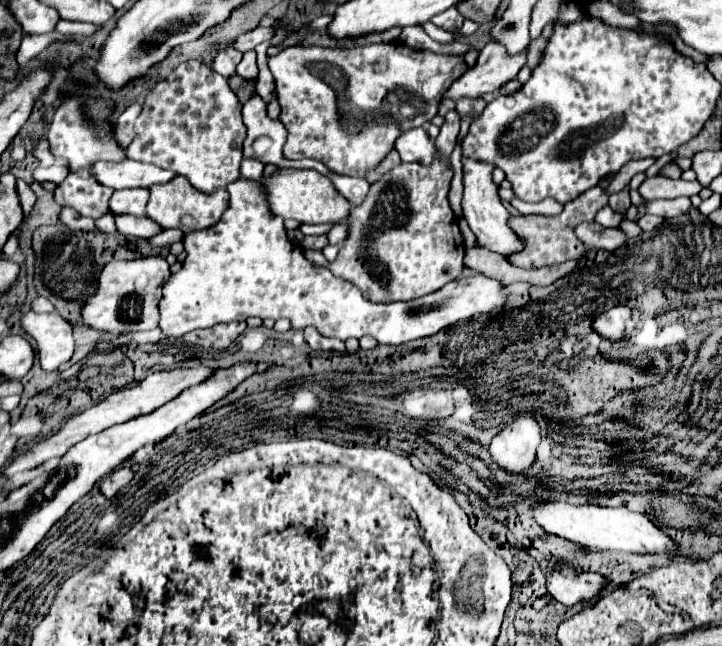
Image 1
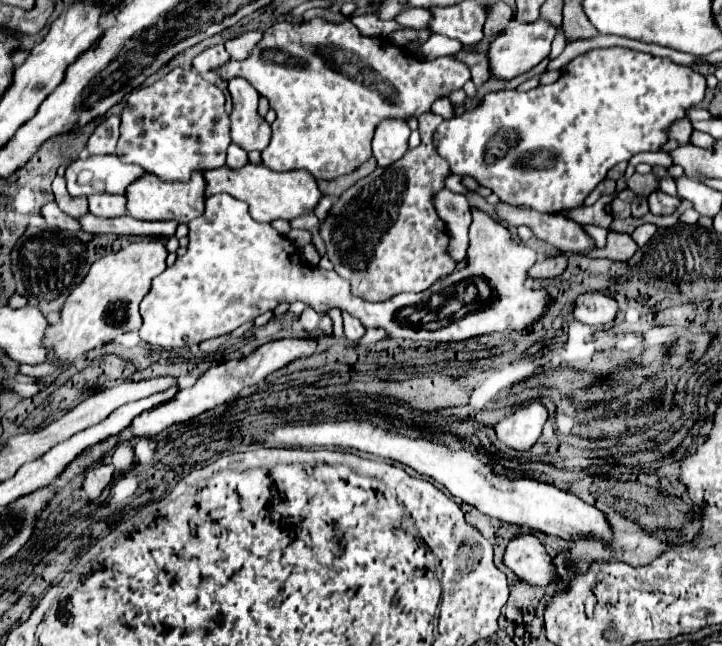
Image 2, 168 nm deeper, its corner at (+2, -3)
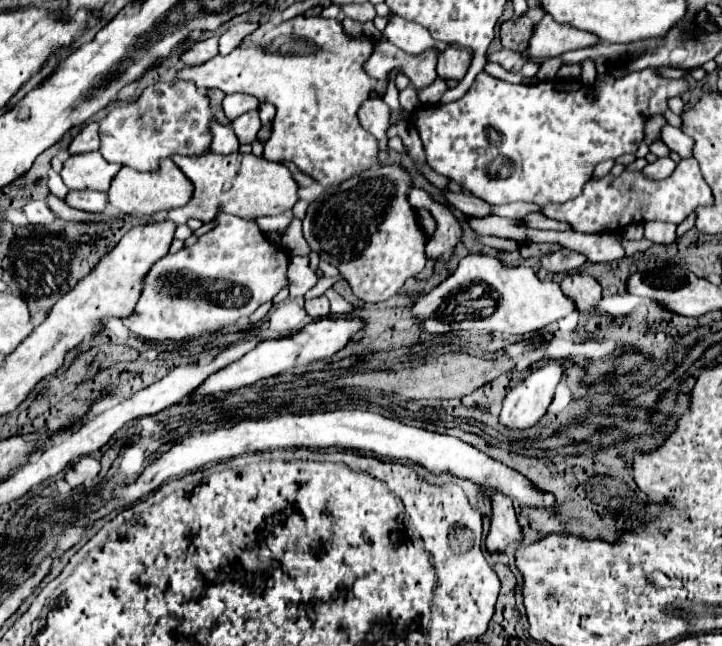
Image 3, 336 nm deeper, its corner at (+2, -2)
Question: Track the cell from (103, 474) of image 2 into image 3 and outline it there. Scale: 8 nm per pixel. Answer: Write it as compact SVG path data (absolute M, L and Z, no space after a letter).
M82 457L64 471L64 481L70 487L76 487L86 481L92 481L98 475L98 471L100 471L100 463L94 457Z

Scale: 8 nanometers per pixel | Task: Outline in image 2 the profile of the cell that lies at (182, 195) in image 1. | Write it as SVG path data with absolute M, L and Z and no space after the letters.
M196 172L196 176L192 176L192 180L188 184L180 184L180 182L164 182L158 176L142 176L140 180L136 180L136 184L132 184L132 188L128 188L126 196L128 196L128 214L136 220L176 220L178 224L188 224L190 220L198 218L204 214L204 196L206 190L206 180L200 172Z

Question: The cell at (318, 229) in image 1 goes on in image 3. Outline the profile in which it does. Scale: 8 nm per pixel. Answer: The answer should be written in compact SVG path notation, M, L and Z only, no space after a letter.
M370 97L366 99L360 109L358 109L358 119L362 119L362 127L366 131L370 131L377 139L379 152L378 163L382 164L389 157L388 154L388 140L386 129L390 127L390 109L388 105L380 99L380 97Z

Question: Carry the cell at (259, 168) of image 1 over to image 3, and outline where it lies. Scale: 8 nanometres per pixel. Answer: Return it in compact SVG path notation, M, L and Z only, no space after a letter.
M212 119L212 123L208 125L208 131L212 135L212 151L216 153L232 153L232 151L238 151L238 139L232 131L232 127L226 127L226 125L220 125L216 119Z

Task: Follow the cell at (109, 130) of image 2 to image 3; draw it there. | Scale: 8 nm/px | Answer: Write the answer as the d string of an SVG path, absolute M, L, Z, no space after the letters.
M88 123L82 127L82 131L70 141L68 153L86 153L86 151L98 151L100 137L98 137L98 123Z

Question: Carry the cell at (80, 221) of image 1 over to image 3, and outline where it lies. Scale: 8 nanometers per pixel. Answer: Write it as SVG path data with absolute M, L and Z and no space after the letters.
M30 201L22 207L22 211L28 217L28 223L32 223L32 225L48 225L56 219L56 215L48 209L48 205L44 201Z

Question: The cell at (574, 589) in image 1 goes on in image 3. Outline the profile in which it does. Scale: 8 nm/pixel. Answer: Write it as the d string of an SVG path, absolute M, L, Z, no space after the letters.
M492 491L488 497L492 503L492 515L490 515L490 531L486 537L486 549L494 553L510 543L520 543L522 531L516 523L512 499L508 499L500 491Z

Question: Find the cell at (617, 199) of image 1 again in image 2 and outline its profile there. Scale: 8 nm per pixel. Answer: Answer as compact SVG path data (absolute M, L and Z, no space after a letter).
M602 180L596 188L594 188L594 192L590 194L590 198L588 198L588 202L584 202L586 206L592 206L602 194L614 194L616 192L616 182L614 180Z

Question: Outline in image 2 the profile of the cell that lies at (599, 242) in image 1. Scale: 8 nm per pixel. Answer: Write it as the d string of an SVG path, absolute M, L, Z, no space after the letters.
M498 204L498 220L508 226L530 226L534 230L534 236L556 246L564 252L592 252L596 248L596 242L588 236L582 224L574 220L566 220L562 216L554 214L542 214L536 210L518 210L510 204Z

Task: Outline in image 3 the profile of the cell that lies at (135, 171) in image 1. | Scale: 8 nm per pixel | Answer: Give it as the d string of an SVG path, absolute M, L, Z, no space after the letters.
M92 151L92 153L70 155L64 161L60 177L68 189L108 191L110 181L114 179L114 175L120 167L122 165L108 163L106 159L102 159L102 155L98 151Z

